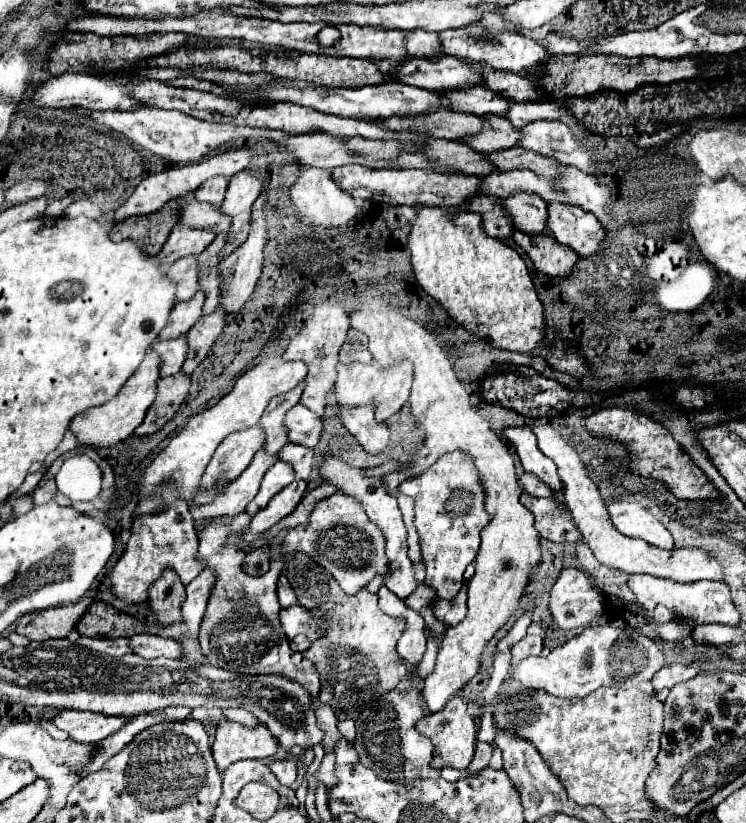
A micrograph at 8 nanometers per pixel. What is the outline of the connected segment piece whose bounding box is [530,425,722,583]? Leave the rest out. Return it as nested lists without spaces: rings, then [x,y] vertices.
[[[532,425],[530,427],[534,435],[538,437],[540,451],[550,457],[558,467],[558,477],[564,485],[564,503],[570,509],[574,523],[578,525],[580,533],[586,537],[588,547],[596,555],[596,559],[612,569],[620,569],[624,573],[650,573],[656,577],[672,579],[678,583],[694,583],[700,579],[712,579],[722,581],[722,565],[714,555],[708,555],[702,547],[674,547],[674,549],[660,549],[640,539],[630,539],[626,535],[620,535],[612,523],[608,523],[608,511],[604,507],[604,499],[598,491],[598,487],[592,483],[592,479],[586,473],[586,467],[580,459],[580,453],[564,441],[560,431],[552,425]]]

